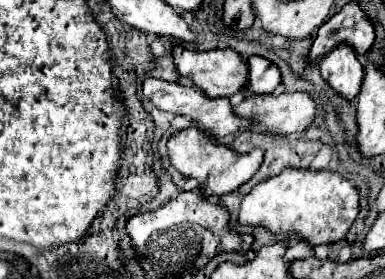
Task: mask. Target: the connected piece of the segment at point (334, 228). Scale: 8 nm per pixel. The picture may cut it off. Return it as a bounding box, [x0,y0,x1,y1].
[238,169,358,247]

